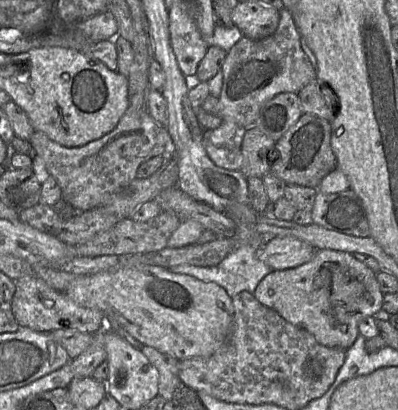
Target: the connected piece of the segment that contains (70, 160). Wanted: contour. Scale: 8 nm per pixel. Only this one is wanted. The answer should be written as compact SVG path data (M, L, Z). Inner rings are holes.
M125 113L111 132L81 147L61 146L40 131L34 131L29 141L60 187L62 200L76 211L101 206L107 196L135 178L153 175L165 164L167 156L175 154L170 133L149 113L140 116Z

